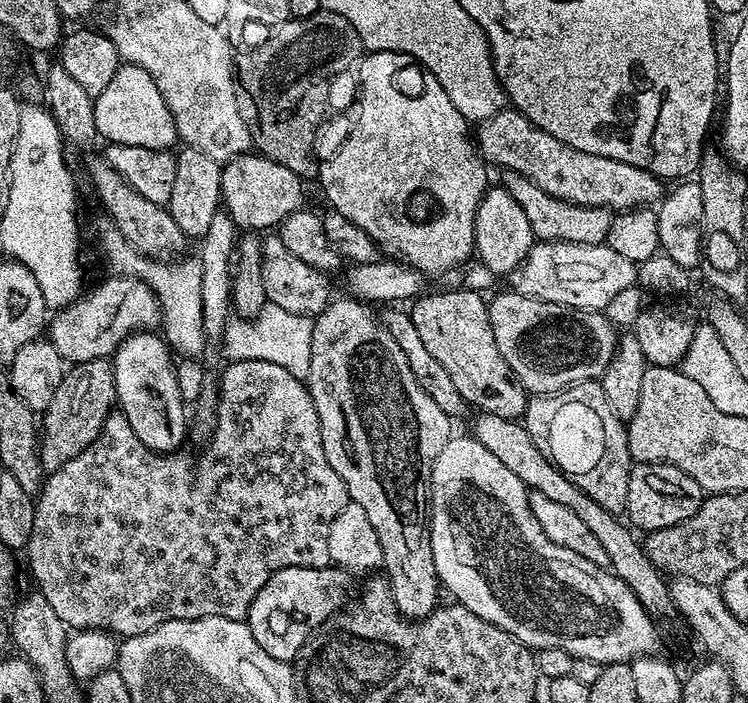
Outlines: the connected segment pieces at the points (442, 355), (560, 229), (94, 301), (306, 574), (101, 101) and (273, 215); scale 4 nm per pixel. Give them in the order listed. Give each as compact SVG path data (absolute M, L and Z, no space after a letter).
M457 288L457 292L421 295L410 308L414 330L418 330L432 357L442 362L458 394L462 394L465 405L472 407L473 404L477 413L498 414L498 418L515 420L523 417L530 396L510 370L506 358L502 358L498 342L494 342L494 330L490 326L485 297L480 297L483 295L479 291L470 288Z
M505 171L502 187L522 206L530 230L537 241L561 240L567 244L602 244L607 241L613 213L607 208L583 208L570 202L562 202L534 186L533 182L517 173Z
M109 275L109 280L104 280L93 292L85 291L77 295L71 304L65 304L55 313L56 317L49 319L46 324L46 338L58 350L58 354L69 365L90 362L91 360L102 360L111 357L112 353L123 340L137 330L156 330L161 327L161 306L156 296L150 290L148 284L141 280L135 280L133 276Z
M335 566L278 570L264 583L262 590L258 590L248 607L246 623L254 634L254 642L258 642L270 658L292 662L300 652L300 643L308 627L311 624L323 625L341 607L344 576L345 573Z
M121 63L119 70L114 74L114 78L110 78L106 90L102 90L102 94L94 97L94 122L97 133L101 137L105 136L105 141L108 144L142 146L150 150L158 150L159 148L171 149L172 143L177 143L178 140L174 118L170 114L162 94L158 94L158 86L154 86L154 78L150 78L150 74L146 74L146 70L142 70L133 64Z
M249 150L227 161L220 170L220 199L223 211L240 230L275 229L291 212L301 211L304 188L301 177L286 166Z

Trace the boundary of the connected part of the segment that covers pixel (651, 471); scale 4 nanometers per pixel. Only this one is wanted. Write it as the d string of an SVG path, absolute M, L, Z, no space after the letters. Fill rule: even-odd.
M636 462L633 463L630 474L630 494L626 516L633 525L636 523L638 527L644 528L645 533L649 533L666 526L674 526L690 518L700 508L705 498L706 493L700 489L698 482L694 482L694 478L690 478L672 464Z

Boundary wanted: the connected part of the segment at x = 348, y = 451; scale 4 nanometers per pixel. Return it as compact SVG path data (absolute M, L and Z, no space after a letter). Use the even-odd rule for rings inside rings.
M356 298L343 299L333 299L332 303L328 304L323 312L315 317L312 326L312 341L310 342L311 370L308 376L311 381L312 379L316 380L312 401L314 402L314 410L318 410L318 426L322 434L322 450L326 454L326 462L330 462L330 466L334 466L334 470L342 478L342 482L348 491L349 501L362 506L362 510L366 510L366 518L370 518L370 526L374 526L374 534L378 534L378 542L382 542L382 554L384 555L382 568L386 573L387 582L392 588L394 602L400 607L401 612L405 616L409 618L423 618L430 615L432 609L437 607L436 591L441 591L442 588L440 581L436 579L436 567L432 557L430 538L428 537L432 464L438 458L442 446L446 446L446 442L453 435L453 421L445 412L438 410L438 402L434 402L434 398L430 398L430 394L426 394L426 390L422 390L422 386L418 386L416 376L406 362L406 354L402 354L398 342L394 342L392 335L384 331L384 325L380 323L374 312L372 316L371 310L373 311L373 309L367 303L361 302Z

